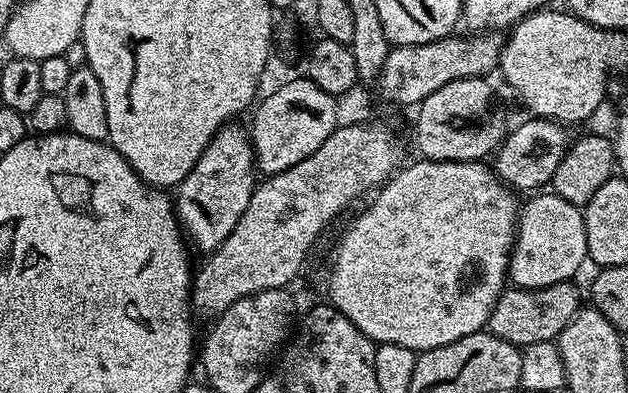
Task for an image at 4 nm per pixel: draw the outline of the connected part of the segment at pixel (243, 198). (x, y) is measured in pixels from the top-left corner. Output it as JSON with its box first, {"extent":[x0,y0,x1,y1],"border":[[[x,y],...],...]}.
{"extent":[175,123,259,255],"border":[[[230,123],[219,130],[211,139],[211,143],[207,143],[203,155],[199,155],[199,163],[195,163],[195,167],[191,167],[191,171],[175,189],[177,218],[181,222],[184,232],[191,238],[192,248],[194,250],[202,249],[202,254],[205,255],[218,249],[223,243],[223,239],[227,239],[227,235],[231,235],[231,231],[235,231],[235,223],[239,223],[239,215],[243,215],[243,211],[247,211],[247,203],[251,203],[251,195],[259,181],[259,170],[255,164],[253,138],[250,130],[246,126],[244,129],[243,126],[237,124]]]}

